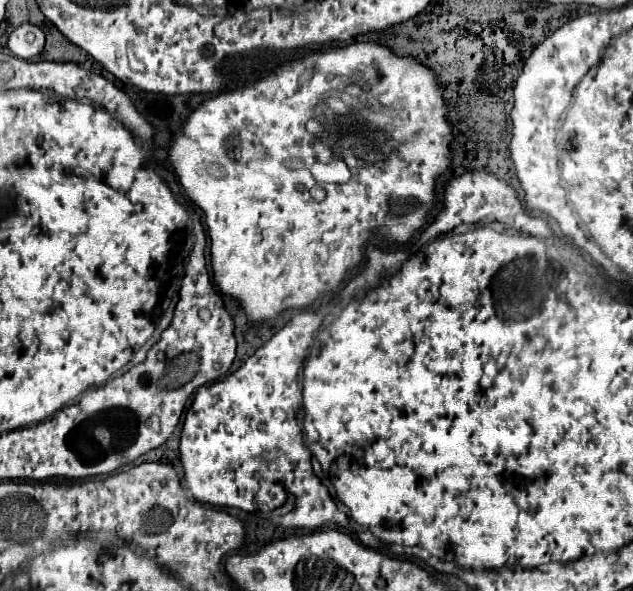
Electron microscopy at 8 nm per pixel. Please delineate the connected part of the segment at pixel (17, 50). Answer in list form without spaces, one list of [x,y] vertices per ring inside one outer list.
[[[27,21],[21,23],[17,29],[13,29],[7,41],[9,51],[21,59],[31,59],[39,55],[43,51],[43,45],[45,45],[43,31],[37,25],[31,25]]]

